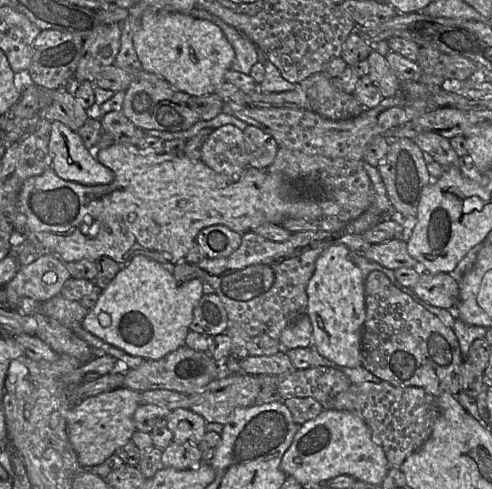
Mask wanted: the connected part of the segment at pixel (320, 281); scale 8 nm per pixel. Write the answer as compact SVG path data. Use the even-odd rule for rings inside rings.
M345 245L327 248L316 260L315 271L307 285L307 309L318 352L337 365L361 366L362 330L366 318L365 280Z

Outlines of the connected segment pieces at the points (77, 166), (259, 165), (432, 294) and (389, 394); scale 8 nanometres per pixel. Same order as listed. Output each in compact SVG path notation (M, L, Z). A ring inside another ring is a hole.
M62 122L51 123L48 150L52 169L63 180L94 186L109 184L114 179L113 172L96 160L78 133Z
M248 125L243 133L249 166L260 170L267 169L279 149L276 140L268 132L253 125Z
M424 272L413 287L416 295L432 306L454 311L460 294L460 285L448 273Z
M382 380L379 383L351 384L326 407L348 411L361 417L381 444L389 467L395 469L399 469L408 456L423 446L439 416L435 397L424 389L395 386Z

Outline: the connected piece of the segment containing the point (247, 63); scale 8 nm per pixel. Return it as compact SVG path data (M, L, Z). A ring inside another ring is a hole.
M196 6L189 14L195 18L208 20L220 27L235 52L235 58L232 62L231 69L244 74L250 74L251 68L259 59L257 47L248 37L220 18Z

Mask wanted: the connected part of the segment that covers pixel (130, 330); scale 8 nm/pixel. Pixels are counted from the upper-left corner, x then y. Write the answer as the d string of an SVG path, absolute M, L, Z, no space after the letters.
M137 255L121 266L81 324L86 331L131 356L158 360L185 344L194 308L203 295L201 279L179 282L163 264Z

